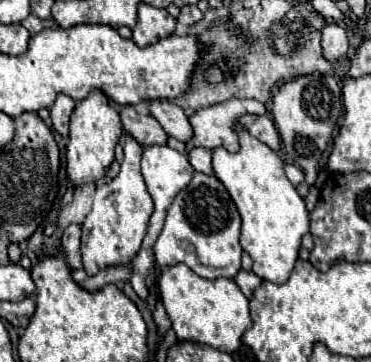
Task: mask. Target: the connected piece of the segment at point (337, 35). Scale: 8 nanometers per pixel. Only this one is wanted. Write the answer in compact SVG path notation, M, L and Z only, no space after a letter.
M327 21L321 29L321 45L327 59L341 59L349 51L349 39L347 39L347 25L337 21Z

